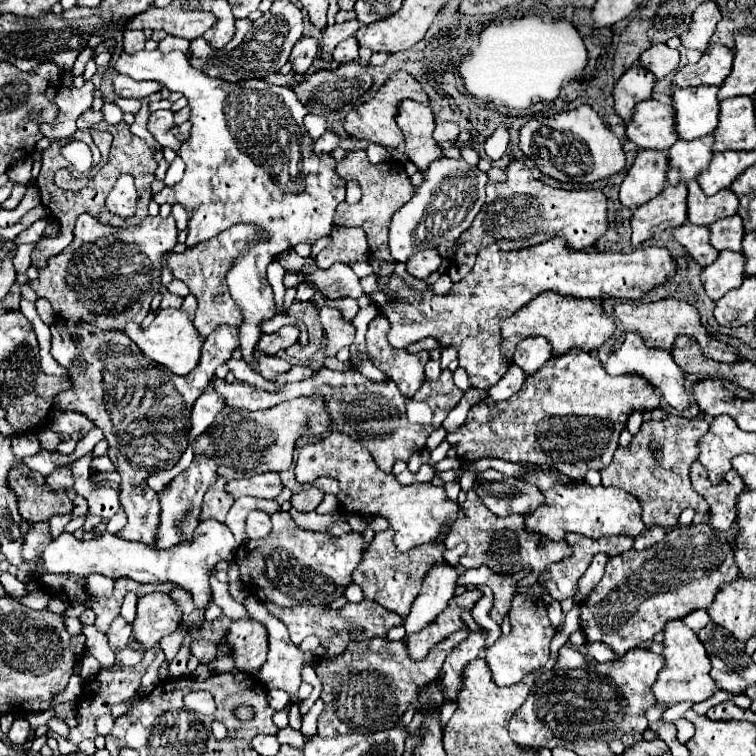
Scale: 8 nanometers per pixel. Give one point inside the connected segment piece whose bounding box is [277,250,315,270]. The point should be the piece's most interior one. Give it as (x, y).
(289, 261)

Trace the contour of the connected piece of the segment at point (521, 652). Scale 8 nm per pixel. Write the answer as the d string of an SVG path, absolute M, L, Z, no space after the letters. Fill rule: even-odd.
M515 594L509 610L509 622L511 632L509 636L499 638L493 646L485 650L485 660L489 664L493 682L497 686L513 686L521 682L521 678L537 668L543 668L549 660L549 642L555 636L555 628L551 626L551 620L547 616L545 604L541 598L529 596L529 594Z

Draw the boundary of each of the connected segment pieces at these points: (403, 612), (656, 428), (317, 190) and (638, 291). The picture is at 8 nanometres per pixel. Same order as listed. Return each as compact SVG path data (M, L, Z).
M387 528L385 532L375 534L361 564L353 572L353 582L363 588L365 598L373 598L377 604L381 604L387 610L405 618L409 614L419 590L421 590L423 578L429 572L429 568L435 562L443 562L443 552L445 552L445 546L441 542L421 544L409 552L399 552L393 546L393 530Z
M665 416L663 420L647 420L633 436L627 448L617 448L613 462L601 470L605 486L619 486L631 492L641 502L641 516L645 526L677 526L679 514L685 508L707 514L707 502L691 488L689 466L697 460L697 442L709 428L705 418Z
M177 50L169 54L121 52L113 68L133 80L159 82L189 100L191 134L179 150L179 156L187 164L185 176L181 182L153 194L159 206L185 206L191 216L185 246L193 248L237 222L257 224L271 234L269 242L257 242L257 246L245 250L245 256L227 274L231 296L245 316L239 328L241 352L245 362L253 364L255 344L261 336L259 324L275 314L273 290L265 278L265 270L283 250L301 242L313 246L329 234L335 208L345 200L345 180L337 176L335 160L329 154L321 158L313 154L313 140L303 126L307 108L285 86L273 86L259 78L235 84L209 78L201 70L193 70L185 54Z
M551 238L525 250L503 252L497 246L481 248L469 276L455 282L447 294L435 294L431 290L419 292L395 272L387 278L369 274L367 278L361 278L361 286L371 298L377 292L385 294L385 306L381 304L379 310L391 324L387 338L393 348L405 348L423 338L435 338L441 348L455 346L459 366L469 374L471 386L489 388L497 384L509 368L499 352L499 322L513 316L535 296L551 290L573 298L641 300L643 294L661 286L671 276L675 276L675 262L667 256L665 248L647 246L631 254L597 250L579 252L569 250L561 238Z

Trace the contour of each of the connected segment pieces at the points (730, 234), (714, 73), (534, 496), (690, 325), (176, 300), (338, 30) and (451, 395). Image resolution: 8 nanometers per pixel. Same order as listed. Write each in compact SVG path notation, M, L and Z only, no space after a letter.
M737 214L733 218L723 218L713 222L713 226L709 226L711 232L711 246L715 250L731 250L731 252L739 252L741 250L741 240L743 240L743 226L741 226L741 218L737 218Z
M711 44L697 64L687 64L673 76L673 84L679 88L721 86L731 72L731 64L733 52L721 44Z
M485 470L475 478L473 490L481 502L497 516L525 514L541 504L541 494L521 478L509 478L497 470Z
M667 298L667 300L659 300L659 302L651 302L651 304L633 304L633 302L623 302L623 304L615 304L615 318L621 322L623 332L639 332L639 336L643 338L645 346L649 348L663 348L669 350L669 346L673 346L673 338L677 334L685 334L689 338L693 338L697 342L697 346L703 350L703 354L707 358L719 360L719 362L739 362L739 354L727 346L725 342L709 336L705 332L705 328L699 324L699 312L695 310L695 306L683 302L683 300L675 300L675 298Z
M166 292L163 295L160 306L155 311L155 313L158 314L162 309L179 308L182 306L182 303L183 303L182 297L179 297L177 295L173 295L173 294L170 294L169 292Z
M347 20L343 24L327 26L323 30L323 38L321 38L321 52L331 54L339 42L343 42L345 38L351 38L359 28L361 28L361 22L357 22L357 20Z
M445 368L439 376L439 380L425 380L423 386L417 392L417 400L423 400L429 404L429 408L433 408L433 412L437 412L439 408L455 408L457 402L461 400L463 392L455 386L453 382L453 372L449 368Z

